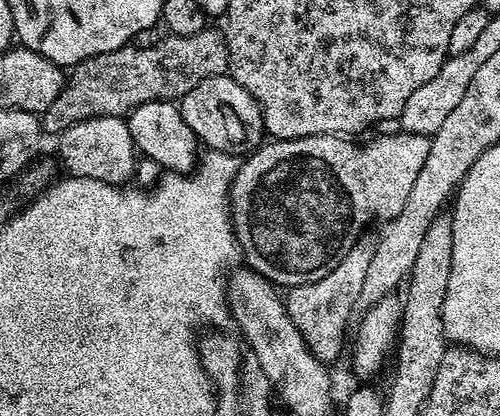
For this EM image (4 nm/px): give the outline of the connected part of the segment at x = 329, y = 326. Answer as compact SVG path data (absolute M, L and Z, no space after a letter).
M360 239L359 243L349 250L345 258L325 278L312 284L300 284L298 288L286 293L285 303L288 315L294 327L300 332L308 350L314 359L330 362L339 356L343 348L343 339L347 336L347 323L351 320L351 311L360 303L361 286L365 286L365 270L373 262L375 240Z

